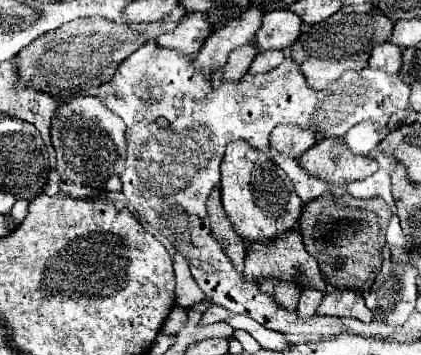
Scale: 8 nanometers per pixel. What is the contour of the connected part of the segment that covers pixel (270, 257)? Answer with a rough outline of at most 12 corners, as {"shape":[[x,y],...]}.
{"shape":[[297,229],[251,243],[247,279],[289,277],[325,291]]}

